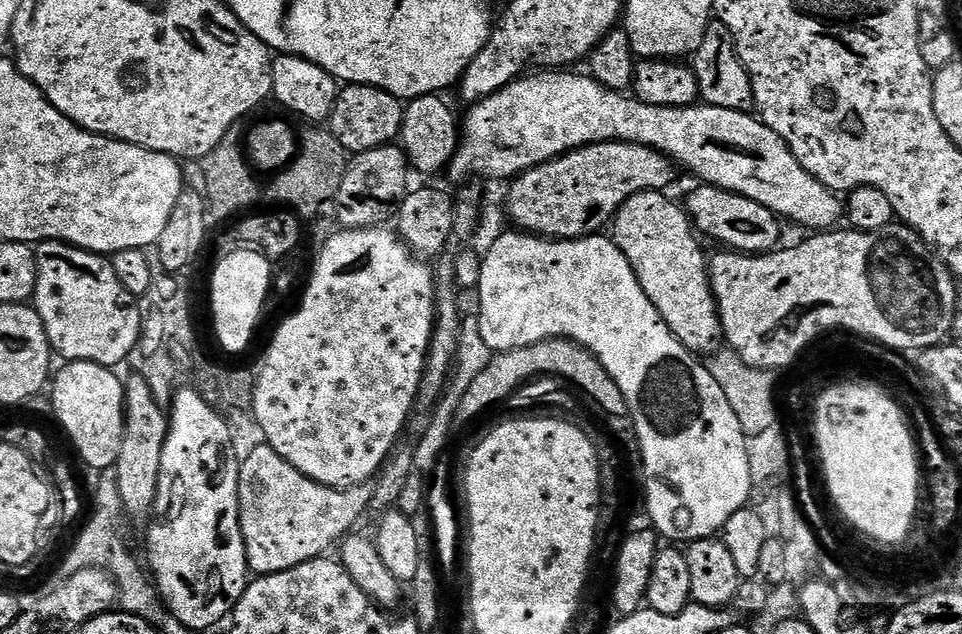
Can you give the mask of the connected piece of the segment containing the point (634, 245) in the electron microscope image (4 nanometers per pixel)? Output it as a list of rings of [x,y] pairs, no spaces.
[[[640,192],[632,196],[616,211],[611,221],[611,239],[617,250],[620,251],[632,273],[636,275],[637,282],[648,301],[652,303],[652,309],[657,316],[668,327],[668,331],[675,336],[676,340],[689,353],[708,352],[711,353],[717,347],[716,339],[722,336],[720,327],[720,314],[716,306],[716,300],[712,297],[712,285],[710,283],[710,272],[706,267],[706,256],[700,249],[700,244],[695,240],[693,227],[685,216],[683,209],[671,204],[664,192]]]

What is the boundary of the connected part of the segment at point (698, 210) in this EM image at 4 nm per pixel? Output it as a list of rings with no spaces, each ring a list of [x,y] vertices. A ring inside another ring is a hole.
[[[696,186],[688,196],[688,206],[686,205],[687,215],[694,225],[695,231],[709,232],[716,240],[721,240],[721,245],[735,250],[741,254],[767,254],[777,247],[780,240],[780,224],[775,212],[770,211],[766,206],[754,202],[745,196],[735,196],[733,192],[722,192],[719,188],[711,186]]]

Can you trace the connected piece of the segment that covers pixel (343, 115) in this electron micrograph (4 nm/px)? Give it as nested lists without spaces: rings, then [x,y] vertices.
[[[350,84],[339,89],[335,104],[332,105],[332,115],[326,121],[327,131],[333,141],[345,153],[355,154],[381,148],[384,144],[392,144],[399,137],[400,126],[403,122],[405,105],[397,100],[395,96],[388,92],[381,91],[380,88],[371,88],[368,84]]]

